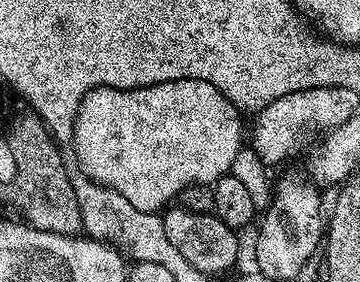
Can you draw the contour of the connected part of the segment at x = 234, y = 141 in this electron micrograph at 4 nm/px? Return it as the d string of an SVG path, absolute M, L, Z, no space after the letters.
M172 80L164 84L137 86L131 90L99 88L88 92L78 108L78 115L74 121L72 149L74 149L75 156L78 157L79 164L82 165L80 166L81 173L98 183L99 186L114 189L121 196L124 196L133 207L141 210L141 212L157 214L163 208L169 207L177 199L178 193L185 186L213 184L230 173L236 156L244 149L244 142L242 142L242 121L244 121L242 111L236 109L230 102L230 99L222 95L221 90L217 90L215 86L208 84L204 80Z

